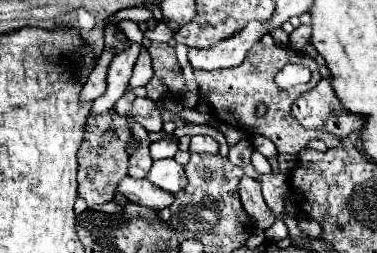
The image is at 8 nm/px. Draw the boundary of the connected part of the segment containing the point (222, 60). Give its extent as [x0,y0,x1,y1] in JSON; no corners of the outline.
[188,21,266,69]

